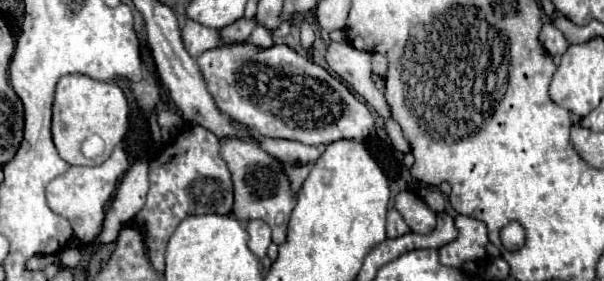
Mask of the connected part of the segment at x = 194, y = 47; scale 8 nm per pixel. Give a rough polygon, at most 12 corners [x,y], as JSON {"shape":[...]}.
{"shape":[[195,20],[181,30],[187,52],[199,56],[207,48],[229,44],[213,28]]}

